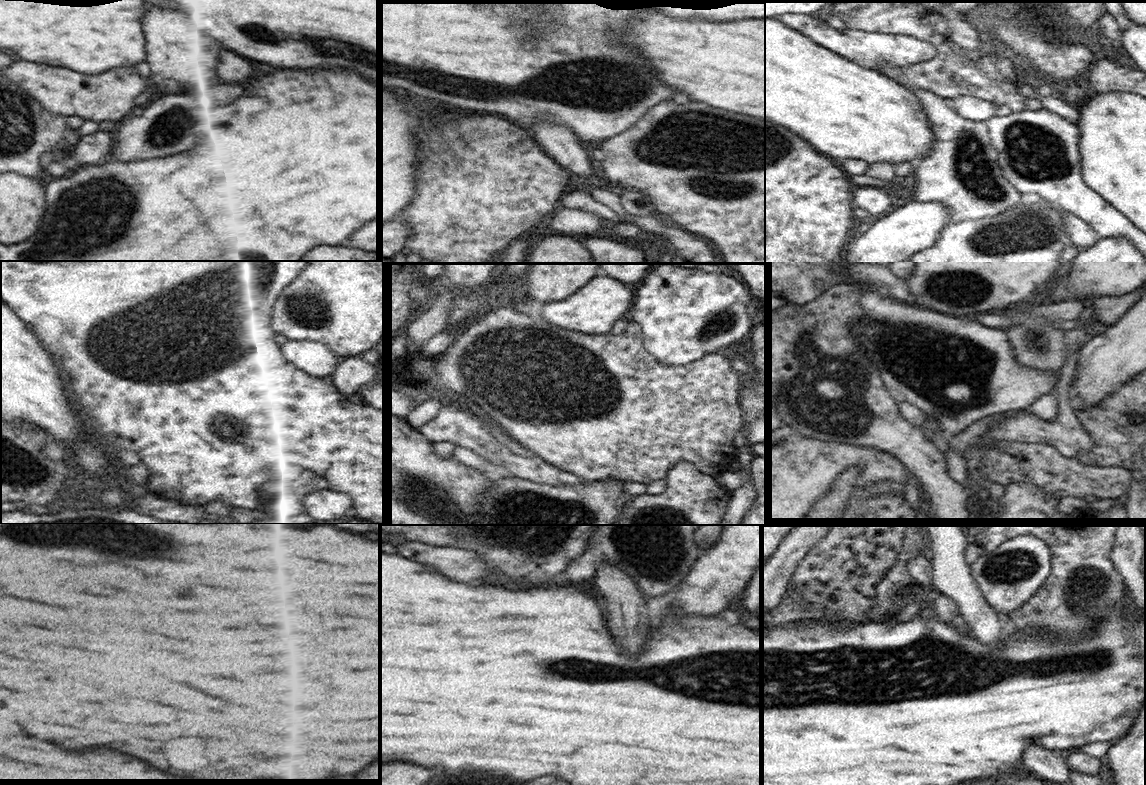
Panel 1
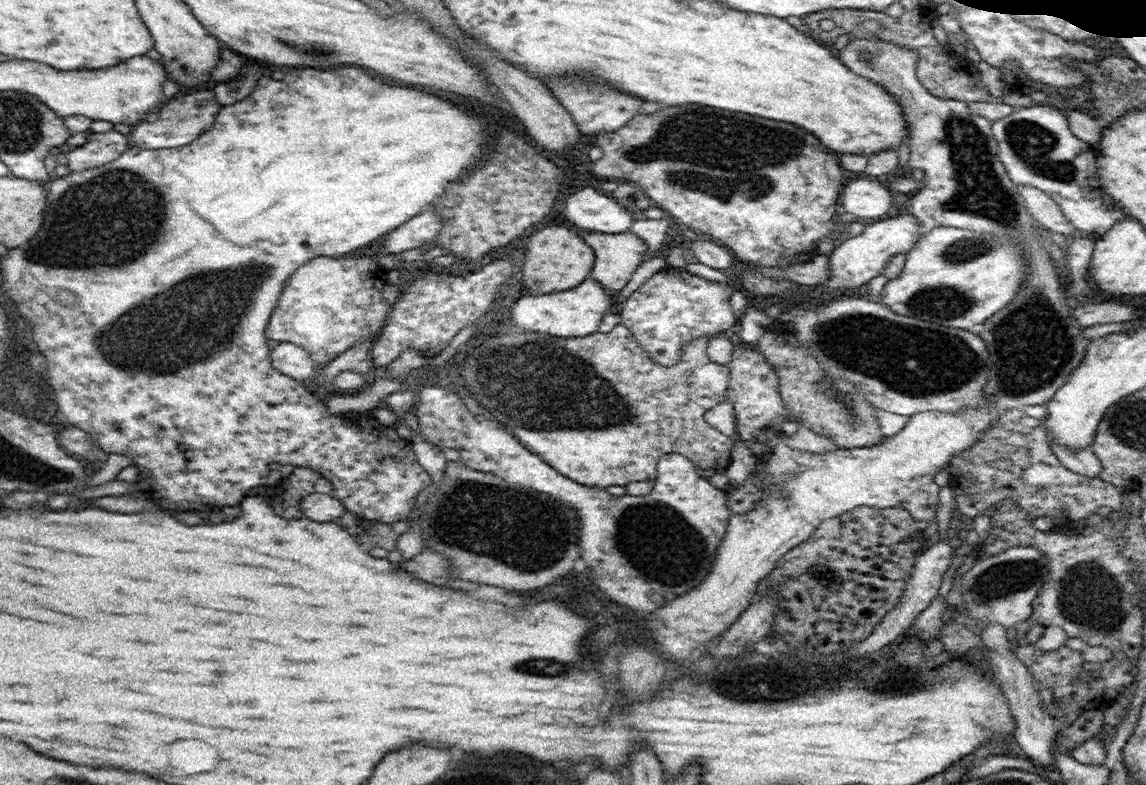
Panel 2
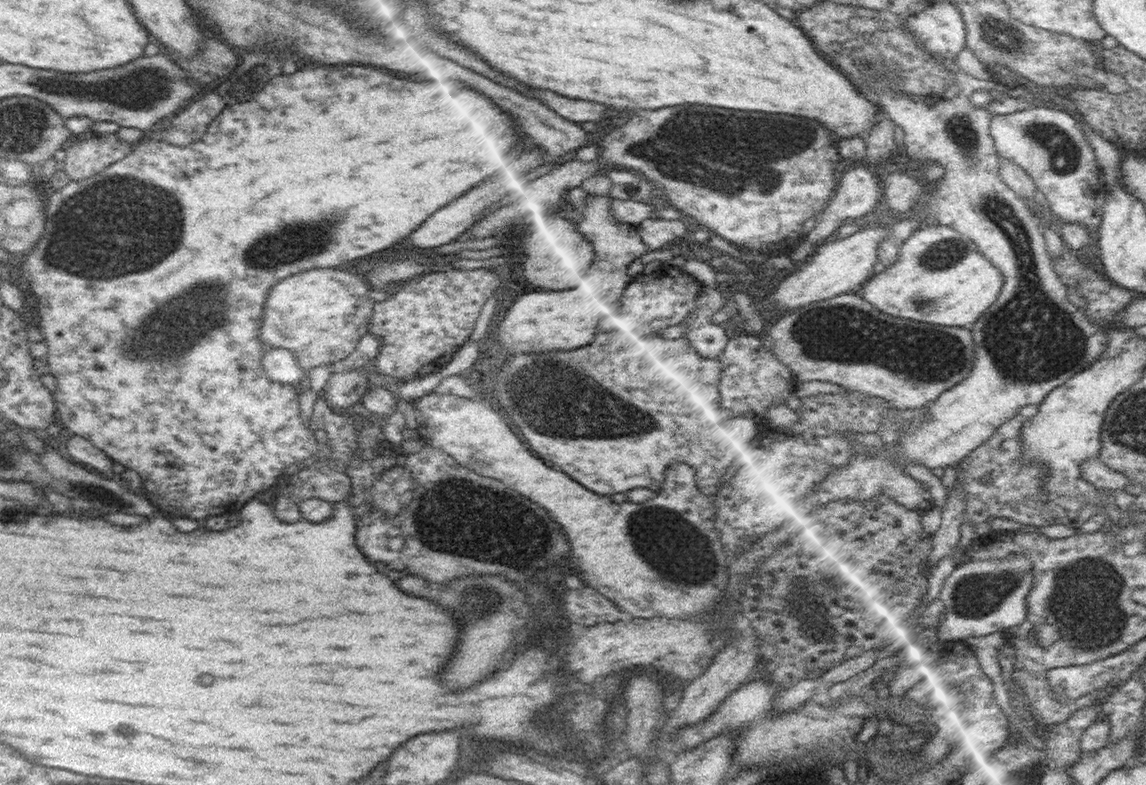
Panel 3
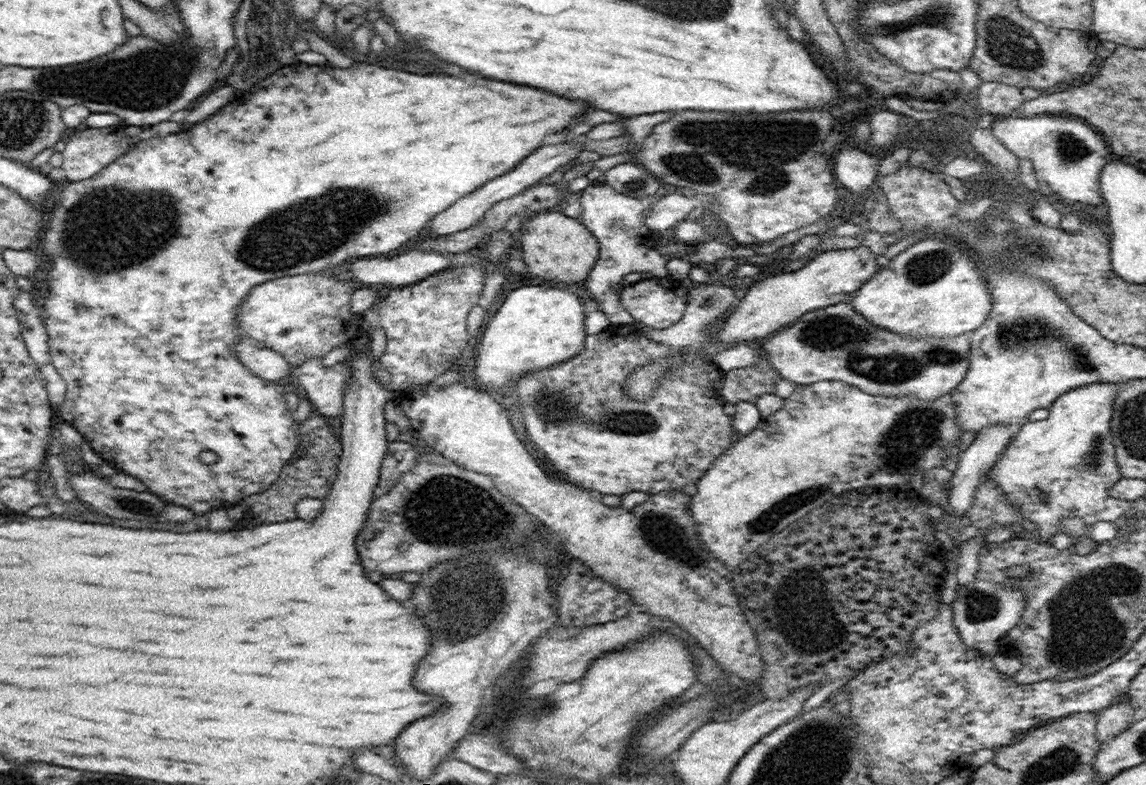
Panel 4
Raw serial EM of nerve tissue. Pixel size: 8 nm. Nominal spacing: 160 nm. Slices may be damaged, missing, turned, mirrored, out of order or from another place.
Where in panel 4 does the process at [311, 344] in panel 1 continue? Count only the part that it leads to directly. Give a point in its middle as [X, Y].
[267, 364]

